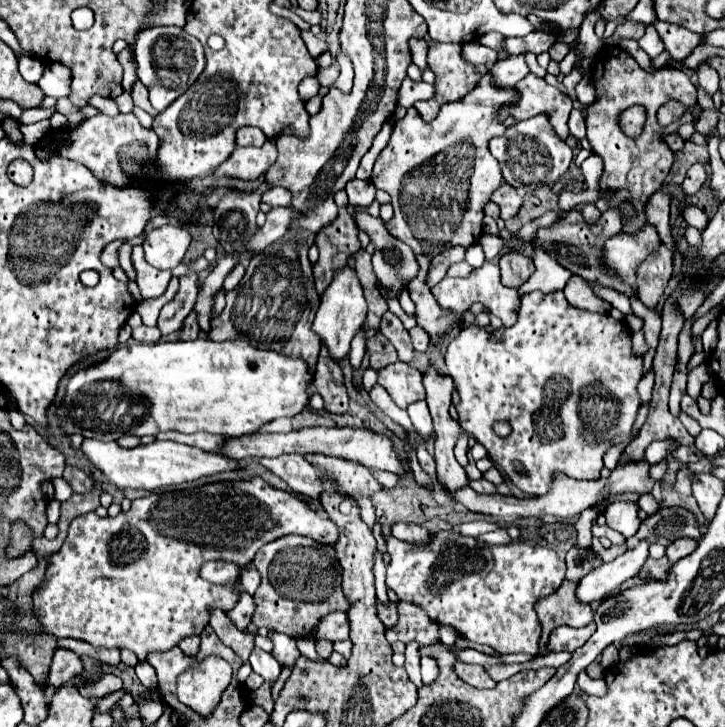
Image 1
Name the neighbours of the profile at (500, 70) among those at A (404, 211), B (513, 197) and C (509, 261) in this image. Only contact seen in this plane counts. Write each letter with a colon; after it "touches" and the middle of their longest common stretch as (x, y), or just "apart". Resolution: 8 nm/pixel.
A: touches (499, 84)
B: apart
C: apart

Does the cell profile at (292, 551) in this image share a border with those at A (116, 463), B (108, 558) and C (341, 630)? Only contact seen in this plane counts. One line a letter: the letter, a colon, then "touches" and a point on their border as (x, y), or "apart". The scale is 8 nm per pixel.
A: apart
B: touches (290, 535)
C: touches (323, 616)

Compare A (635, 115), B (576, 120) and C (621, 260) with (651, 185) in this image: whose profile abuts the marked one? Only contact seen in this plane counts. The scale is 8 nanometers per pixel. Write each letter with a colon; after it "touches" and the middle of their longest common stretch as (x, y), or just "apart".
A: touches (642, 125)
B: touches (585, 127)
C: touches (634, 234)

